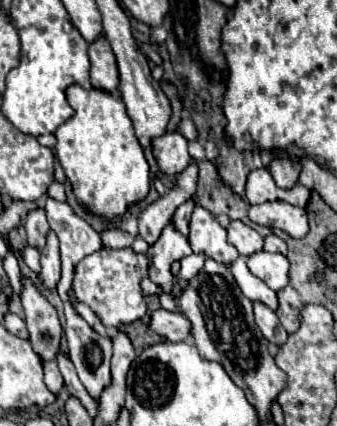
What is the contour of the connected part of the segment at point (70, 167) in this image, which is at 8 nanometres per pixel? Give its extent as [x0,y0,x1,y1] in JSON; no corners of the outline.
[54,84,150,220]

